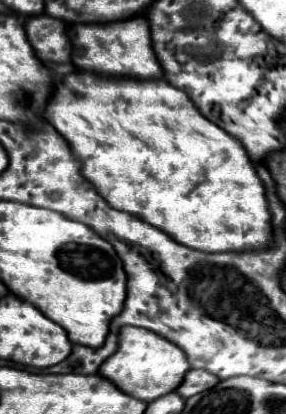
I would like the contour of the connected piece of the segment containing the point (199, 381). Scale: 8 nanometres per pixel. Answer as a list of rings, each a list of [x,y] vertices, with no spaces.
[[[190,370],[176,392],[178,392],[182,398],[190,398],[190,396],[194,396],[194,394],[206,392],[208,388],[214,388],[218,382],[220,382],[220,380],[218,380],[214,374],[206,372],[206,370]]]

